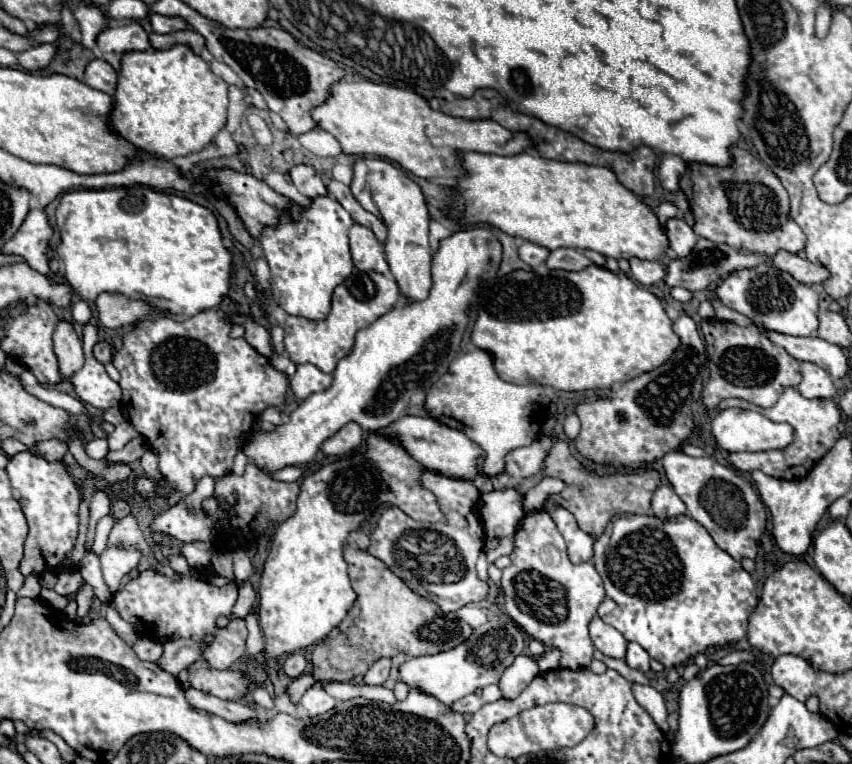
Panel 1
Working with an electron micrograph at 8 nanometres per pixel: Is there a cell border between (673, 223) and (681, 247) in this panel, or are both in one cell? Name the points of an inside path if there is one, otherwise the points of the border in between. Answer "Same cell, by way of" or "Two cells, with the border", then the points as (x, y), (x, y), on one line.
Same cell, by way of (676, 234)

